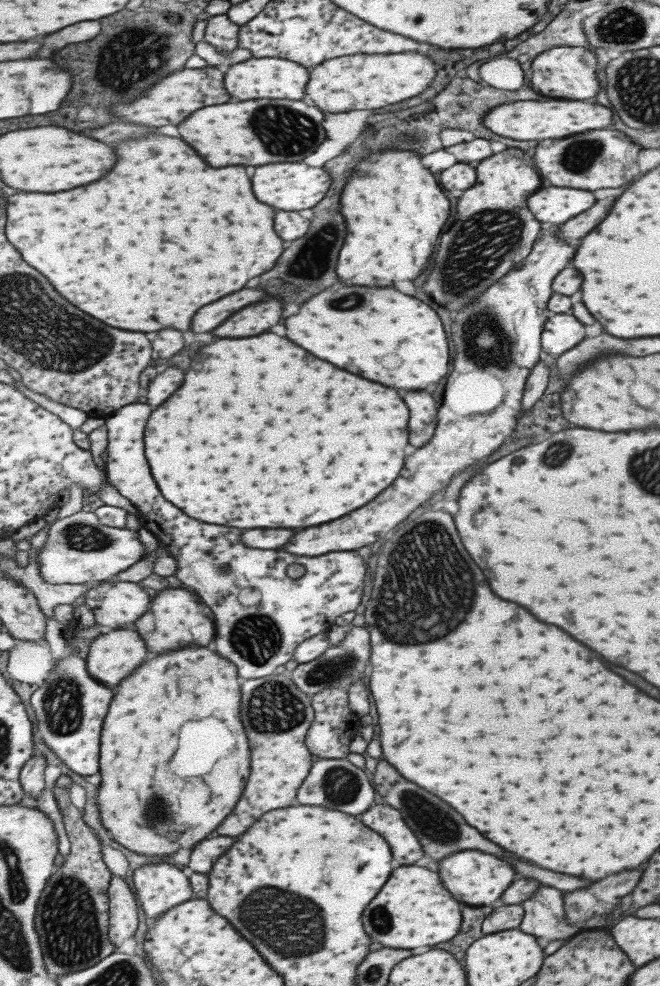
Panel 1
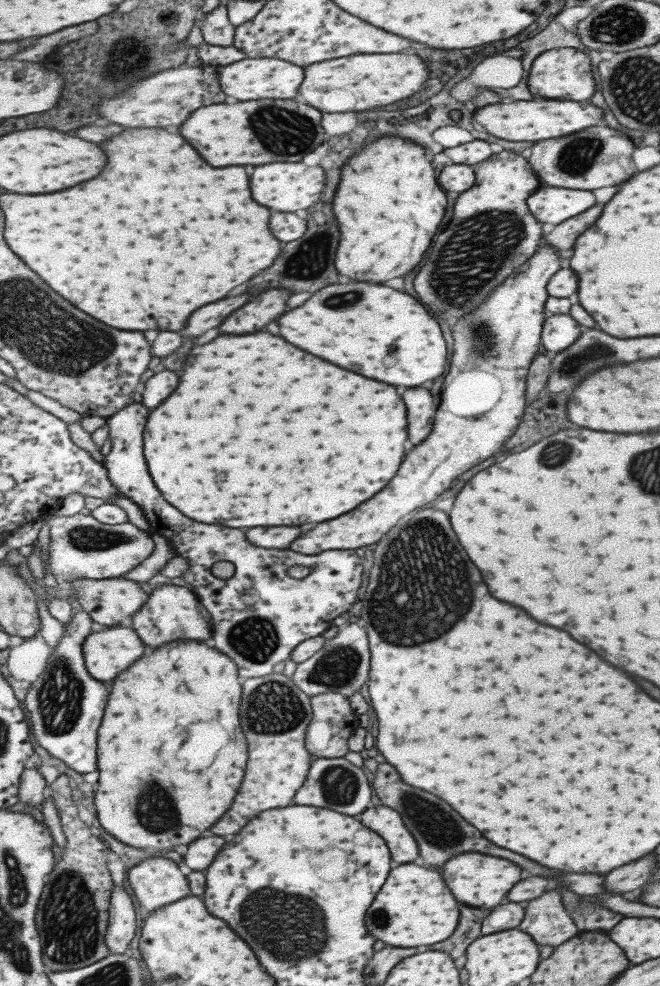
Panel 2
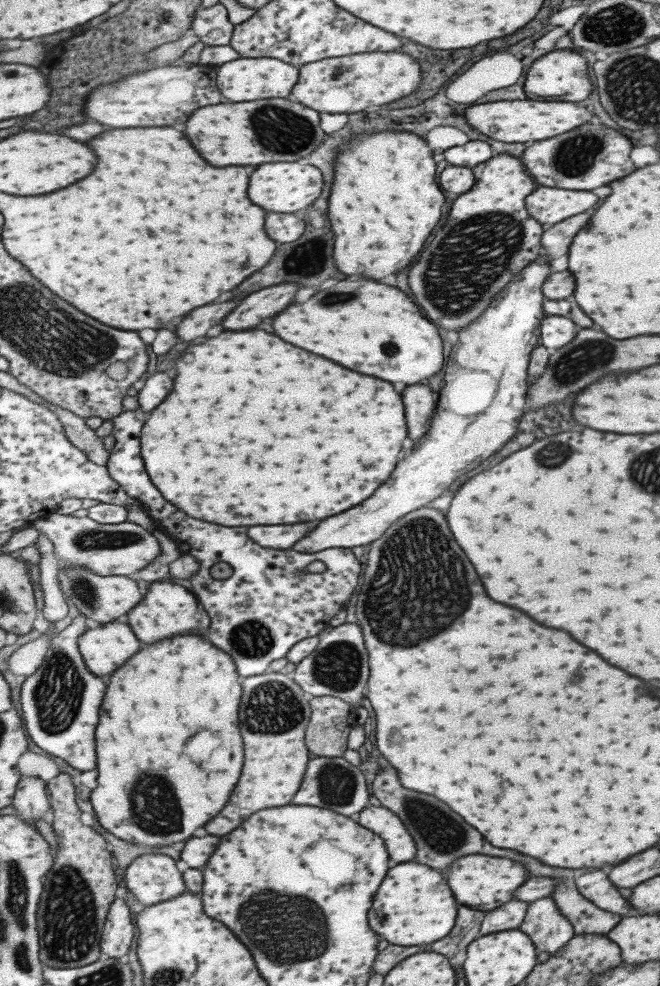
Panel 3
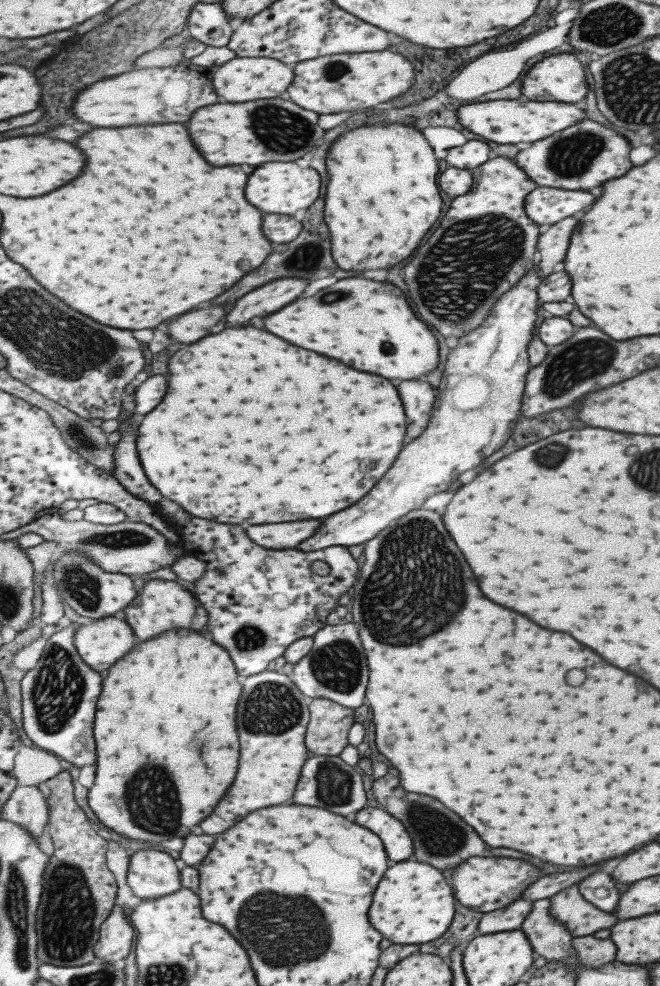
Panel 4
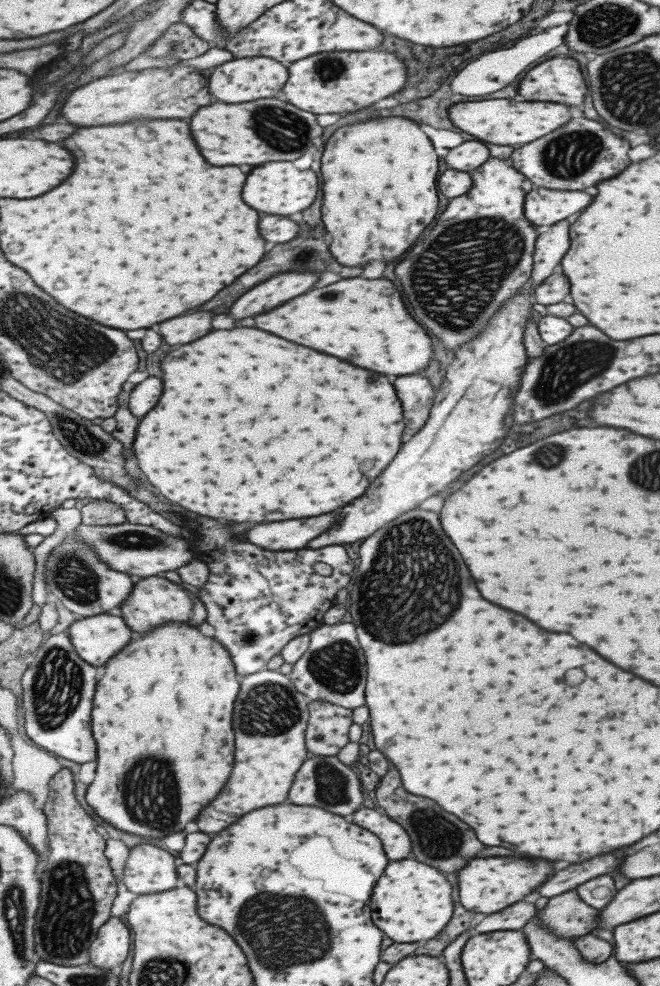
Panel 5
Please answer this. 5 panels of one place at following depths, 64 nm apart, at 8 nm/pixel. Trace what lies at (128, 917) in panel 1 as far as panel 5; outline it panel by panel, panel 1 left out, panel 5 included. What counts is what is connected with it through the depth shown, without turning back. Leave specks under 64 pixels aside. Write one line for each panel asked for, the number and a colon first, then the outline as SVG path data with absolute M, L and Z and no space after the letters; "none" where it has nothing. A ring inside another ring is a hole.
2: M115 886L113 902L111 902L109 936L107 936L113 954L127 954L129 944L133 942L137 930L139 930L139 922L137 922L135 902L123 886Z
3: M117 898L109 912L109 922L105 926L105 940L101 944L103 954L107 958L125 958L135 936L137 922L133 920L133 912L123 898Z
4: M115 906L109 920L103 924L101 942L97 944L97 956L107 962L121 962L129 956L133 942L137 938L137 928L129 922L125 908Z
5: M111 918L103 928L97 938L97 942L91 948L91 962L105 970L115 970L121 966L129 954L131 946L135 942L133 930L129 930L121 918Z

